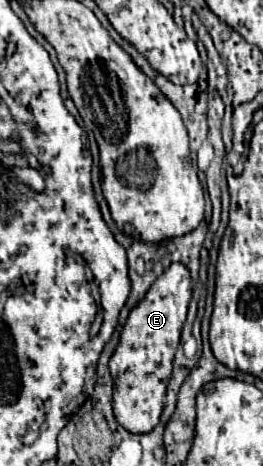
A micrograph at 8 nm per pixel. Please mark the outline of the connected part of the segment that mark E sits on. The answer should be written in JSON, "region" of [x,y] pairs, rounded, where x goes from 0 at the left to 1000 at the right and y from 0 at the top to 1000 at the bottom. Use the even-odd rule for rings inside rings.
{"region":[[[650,567],[567,618],[551,639],[498,665],[460,734],[414,773],[414,794],[437,820],[430,884],[445,906],[506,927],[574,927],[627,871],[627,841],[658,794],[658,764],[681,742],[688,704],[711,682],[711,661],[734,635],[734,605],[703,567]]]}

